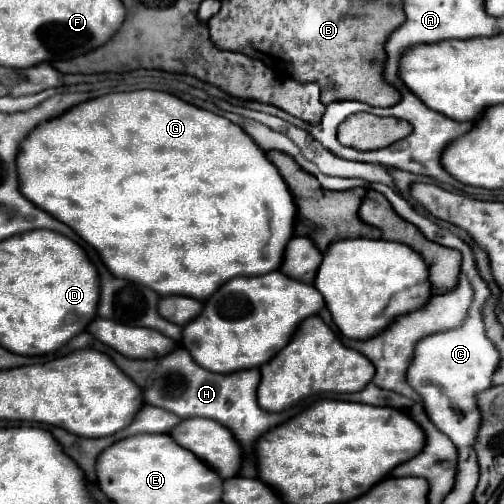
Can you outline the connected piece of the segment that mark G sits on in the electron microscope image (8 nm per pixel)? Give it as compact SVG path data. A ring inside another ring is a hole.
M162 91L108 93L84 101L82 105L74 105L74 109L68 109L66 113L62 113L62 117L54 117L38 125L38 129L32 129L30 137L22 141L22 149L18 151L18 189L28 201L32 201L58 221L66 223L70 229L74 229L78 237L94 247L110 273L114 273L114 277L138 281L154 289L158 295L186 295L198 301L206 301L216 289L238 275L266 275L270 271L276 271L282 263L282 251L292 239L292 221L296 213L294 199L280 173L266 159L264 151L238 125Z

